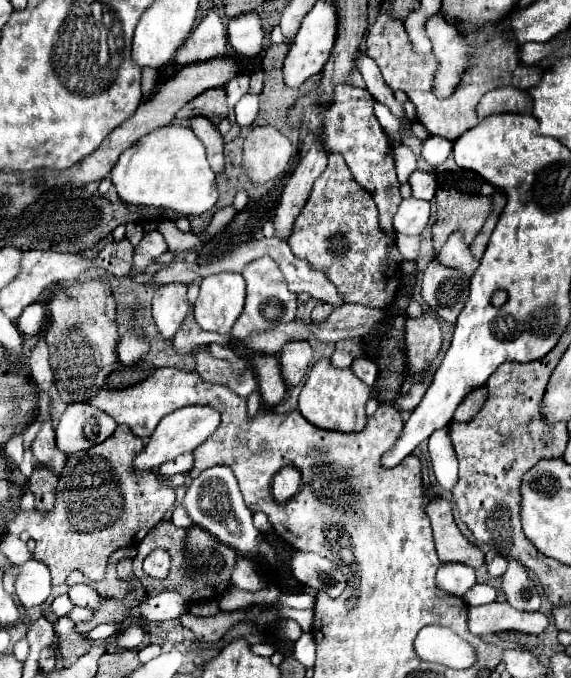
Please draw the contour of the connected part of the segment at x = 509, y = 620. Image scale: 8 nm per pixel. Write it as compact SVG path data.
M492 602L470 608L468 628L472 634L498 634L498 632L544 632L548 618L540 612L522 612L512 608L508 602Z

